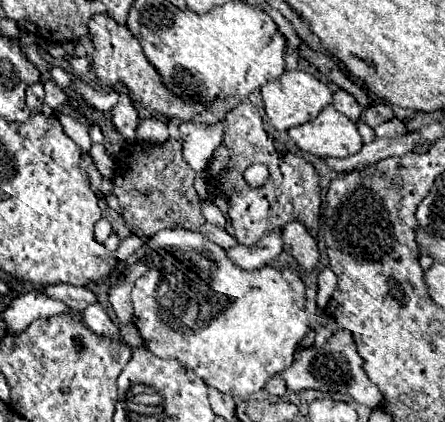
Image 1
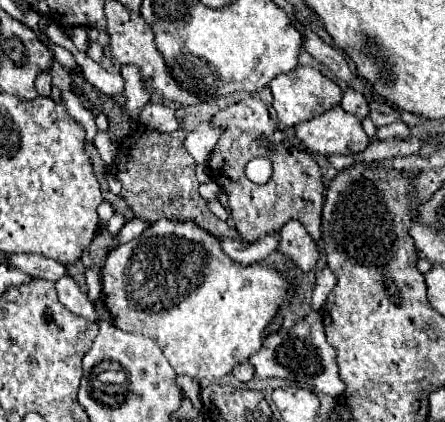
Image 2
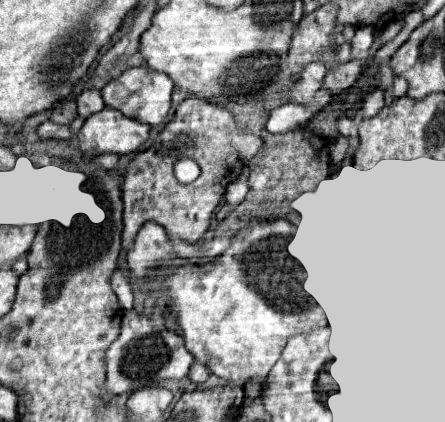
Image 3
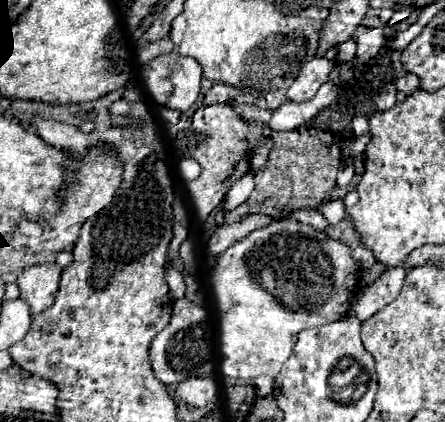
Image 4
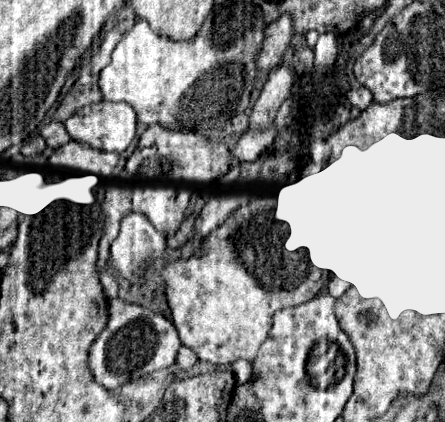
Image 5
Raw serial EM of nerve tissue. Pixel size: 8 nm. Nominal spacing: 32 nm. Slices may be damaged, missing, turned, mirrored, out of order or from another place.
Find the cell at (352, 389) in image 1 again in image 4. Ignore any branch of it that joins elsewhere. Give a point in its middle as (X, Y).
(193, 345)

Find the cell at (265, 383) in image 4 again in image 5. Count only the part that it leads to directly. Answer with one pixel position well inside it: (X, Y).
(242, 370)

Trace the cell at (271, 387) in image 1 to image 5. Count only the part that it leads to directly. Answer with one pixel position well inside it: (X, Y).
(185, 358)

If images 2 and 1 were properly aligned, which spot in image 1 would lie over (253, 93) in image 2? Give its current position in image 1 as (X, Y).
(245, 99)

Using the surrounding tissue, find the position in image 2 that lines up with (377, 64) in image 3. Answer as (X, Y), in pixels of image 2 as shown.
(67, 64)

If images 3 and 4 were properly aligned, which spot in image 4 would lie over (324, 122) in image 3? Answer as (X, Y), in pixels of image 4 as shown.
(332, 118)

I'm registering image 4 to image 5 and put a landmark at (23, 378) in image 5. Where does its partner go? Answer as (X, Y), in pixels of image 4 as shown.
(76, 363)

